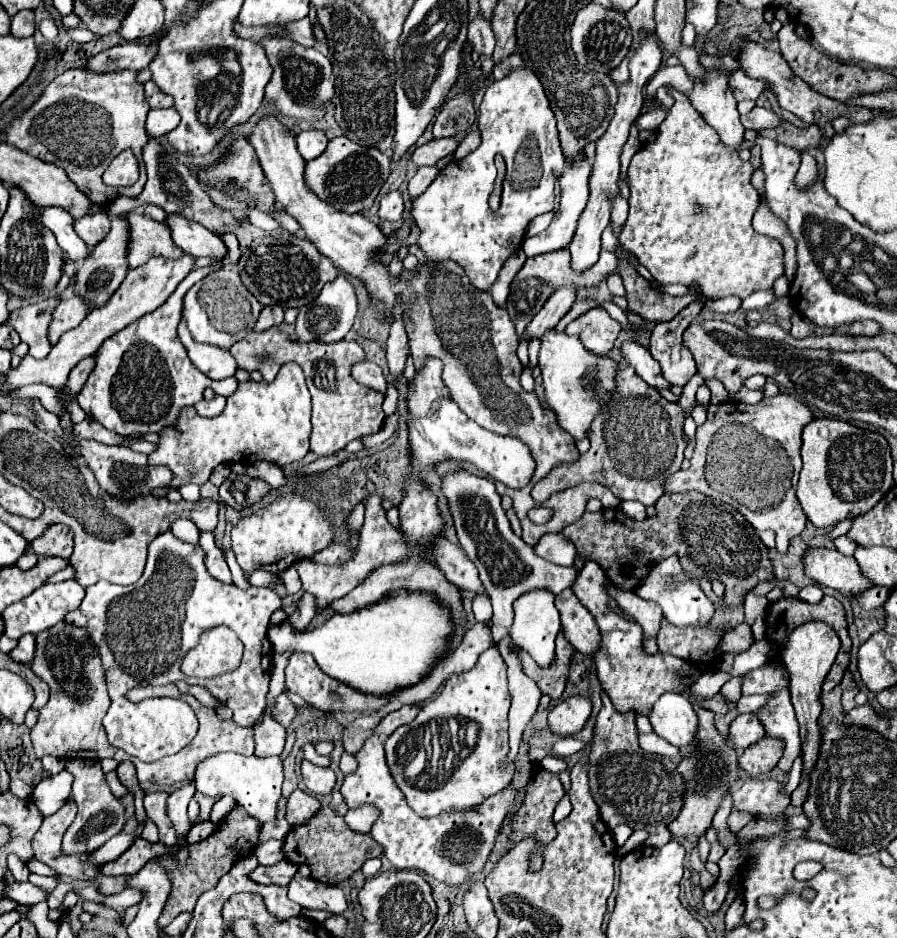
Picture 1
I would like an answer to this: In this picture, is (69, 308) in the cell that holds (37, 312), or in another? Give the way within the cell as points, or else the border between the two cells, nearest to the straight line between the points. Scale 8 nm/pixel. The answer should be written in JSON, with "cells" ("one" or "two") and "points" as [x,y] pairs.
{"cells":"two","points":[[53,346],[48,339],[48,329],[50,328],[54,311],[61,303],[61,299]]}

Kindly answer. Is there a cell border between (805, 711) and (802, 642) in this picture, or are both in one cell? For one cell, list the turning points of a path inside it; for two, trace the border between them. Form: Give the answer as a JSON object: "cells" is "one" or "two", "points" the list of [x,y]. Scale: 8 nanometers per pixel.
{"cells":"one","points":[[812,677]]}

